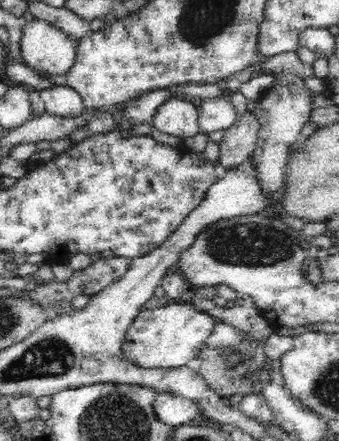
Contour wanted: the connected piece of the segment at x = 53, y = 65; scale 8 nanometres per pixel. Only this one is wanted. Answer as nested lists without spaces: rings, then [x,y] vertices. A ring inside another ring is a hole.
[[[33,19],[23,28],[23,59],[40,75],[64,77],[77,61],[77,50],[77,41],[53,23]]]

